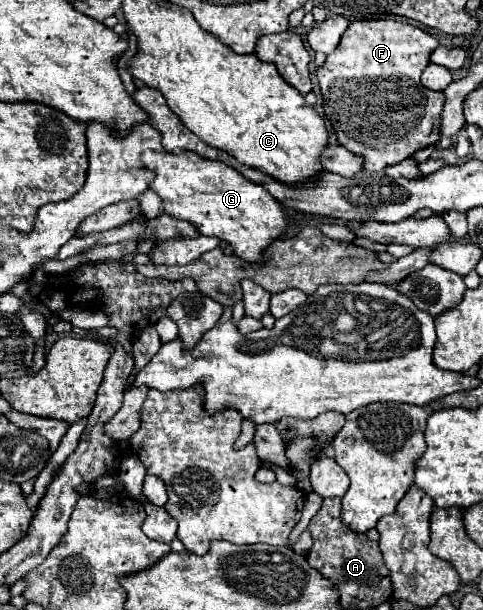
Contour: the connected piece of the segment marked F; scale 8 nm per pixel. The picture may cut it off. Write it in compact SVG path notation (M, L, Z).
M355 20L355 22L349 24L349 28L345 30L345 34L341 36L339 46L327 56L325 64L317 68L317 78L319 78L319 84L321 84L321 94L325 96L325 116L333 124L333 128L337 132L337 138L339 138L339 144L345 146L347 150L353 150L355 154L361 154L365 158L365 172L381 172L383 168L399 164L401 160L413 156L417 150L427 148L427 146L439 142L439 138L441 138L441 112L443 112L445 98L443 98L443 92L433 92L433 90L429 90L429 88L425 88L421 84L421 72L429 64L429 56L431 56L431 52L437 46L439 46L437 38L433 38L431 34L427 34L421 28L411 26L407 22L397 22L397 20Z

